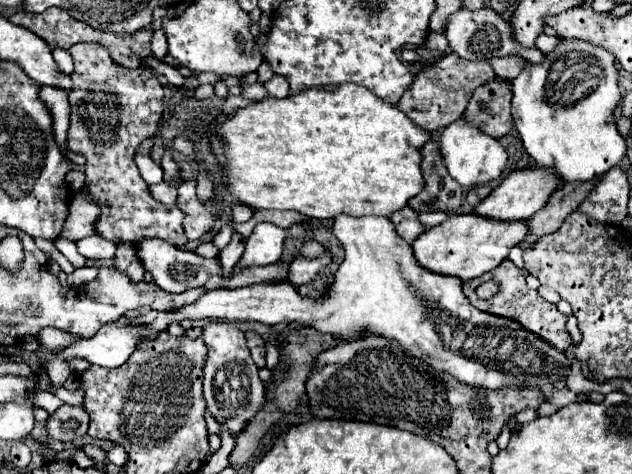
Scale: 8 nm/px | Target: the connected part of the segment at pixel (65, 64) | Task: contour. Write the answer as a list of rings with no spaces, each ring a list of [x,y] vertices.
[[[56,48],[56,50],[52,52],[52,56],[54,56],[56,64],[60,66],[60,70],[62,70],[64,74],[72,74],[74,64],[72,64],[72,56],[70,56],[68,50],[60,50],[60,48]]]

